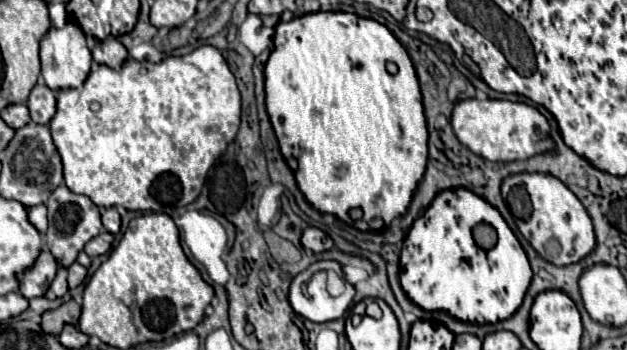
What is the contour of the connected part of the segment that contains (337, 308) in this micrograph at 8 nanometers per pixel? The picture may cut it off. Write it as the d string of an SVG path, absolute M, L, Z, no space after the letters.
M321 260L321 262L313 262L307 270L303 270L301 274L297 274L291 282L291 290L289 290L289 302L293 306L293 310L311 320L311 322L329 322L329 320L337 320L341 316L345 316L345 312L349 310L353 296L355 296L355 288L345 282L345 292L341 296L331 296L327 292L327 270L333 268L339 276L341 276L341 264L337 260Z

